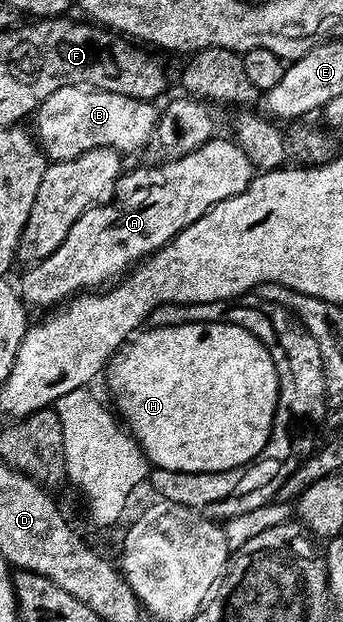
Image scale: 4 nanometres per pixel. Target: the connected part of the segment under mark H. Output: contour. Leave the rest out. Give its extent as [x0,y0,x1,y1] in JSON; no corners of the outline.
[105,322,278,472]

